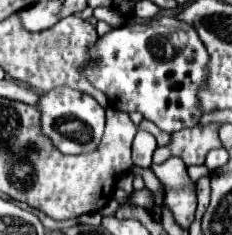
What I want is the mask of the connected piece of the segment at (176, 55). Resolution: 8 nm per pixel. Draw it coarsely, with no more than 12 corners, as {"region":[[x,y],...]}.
{"region":[[174,17],[88,45],[82,73],[162,131],[198,125],[208,53]]}

